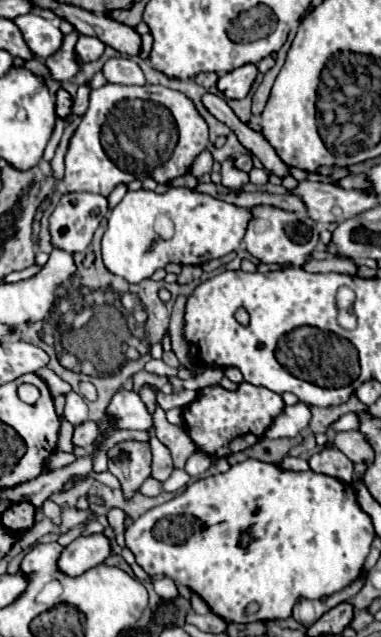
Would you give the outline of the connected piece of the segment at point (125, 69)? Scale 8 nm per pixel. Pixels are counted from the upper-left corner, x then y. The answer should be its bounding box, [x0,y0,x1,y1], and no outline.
[103,58,147,86]

